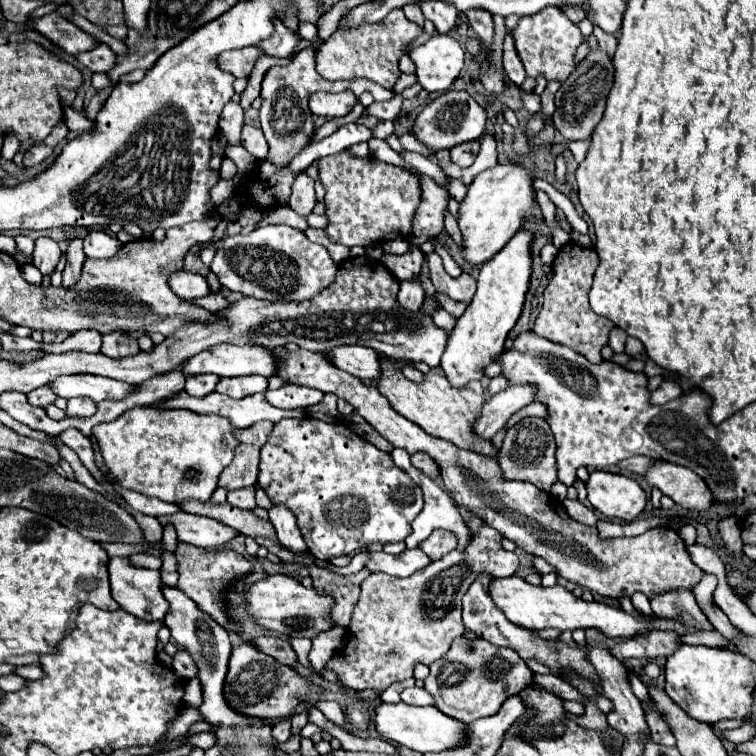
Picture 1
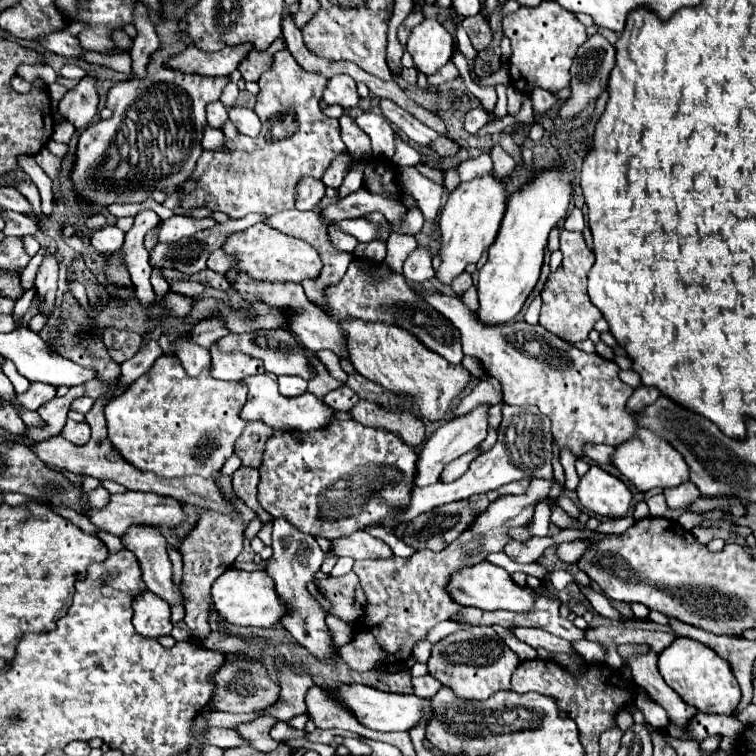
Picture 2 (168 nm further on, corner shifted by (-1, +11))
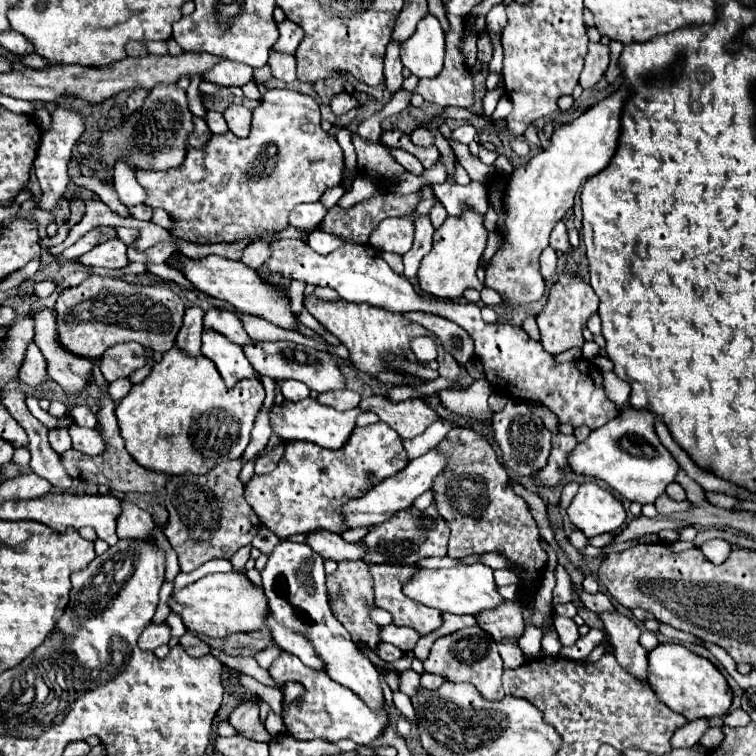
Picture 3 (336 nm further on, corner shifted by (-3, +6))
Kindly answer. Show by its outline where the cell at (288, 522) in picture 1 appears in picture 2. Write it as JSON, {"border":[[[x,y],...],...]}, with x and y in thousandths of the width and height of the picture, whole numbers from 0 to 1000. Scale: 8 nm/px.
{"border":[[[370,683],[368,688],[362,688],[362,698],[360,698],[360,728],[362,728],[360,743],[354,746],[352,757],[362,765],[365,783],[370,786],[370,791],[373,791],[373,796],[378,802],[378,812],[373,815],[376,831],[399,854],[405,854],[418,870],[437,870],[439,865],[444,865],[444,854],[442,854],[439,841],[434,836],[434,828],[429,823],[431,810],[426,807],[426,802],[405,780],[405,772],[410,767],[415,767],[415,759],[426,749],[429,730],[423,728],[423,722],[421,722],[421,717],[418,717],[415,709],[397,704],[376,683]]]}

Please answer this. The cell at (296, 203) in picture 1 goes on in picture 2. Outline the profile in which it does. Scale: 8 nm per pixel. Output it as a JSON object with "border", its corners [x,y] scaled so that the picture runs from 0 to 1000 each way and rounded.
{"border":[[[410,233],[399,235],[392,249],[392,275],[394,278],[415,278],[423,262],[429,259],[429,243],[426,238],[415,238]]]}

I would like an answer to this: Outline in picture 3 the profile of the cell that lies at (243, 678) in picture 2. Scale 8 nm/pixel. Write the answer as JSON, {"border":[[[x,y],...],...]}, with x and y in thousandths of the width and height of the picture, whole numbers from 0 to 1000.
{"border":[[[317,930],[310,935],[310,940],[302,948],[302,956],[312,964],[315,972],[344,980],[344,983],[357,983],[357,970],[349,964],[344,946],[341,946],[341,933],[339,930]]]}

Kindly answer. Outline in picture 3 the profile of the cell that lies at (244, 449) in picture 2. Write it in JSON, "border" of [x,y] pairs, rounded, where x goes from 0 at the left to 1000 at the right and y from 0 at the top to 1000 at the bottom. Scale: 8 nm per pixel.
{"border":[[[370,586],[370,589],[360,597],[360,599],[349,602],[349,604],[344,604],[344,607],[339,610],[339,628],[352,628],[352,626],[360,626],[360,623],[365,620],[368,610],[373,607],[373,602],[376,602],[376,589]]]}

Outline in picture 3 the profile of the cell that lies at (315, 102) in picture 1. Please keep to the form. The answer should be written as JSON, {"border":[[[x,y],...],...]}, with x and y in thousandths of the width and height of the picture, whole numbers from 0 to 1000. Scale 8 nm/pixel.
{"border":[[[452,120],[450,126],[444,126],[444,128],[439,131],[439,136],[437,136],[437,142],[439,142],[439,147],[442,147],[444,152],[460,149],[463,144],[468,144],[468,142],[474,142],[474,139],[476,139],[474,131],[471,131],[468,126],[458,123],[458,120]]]}

